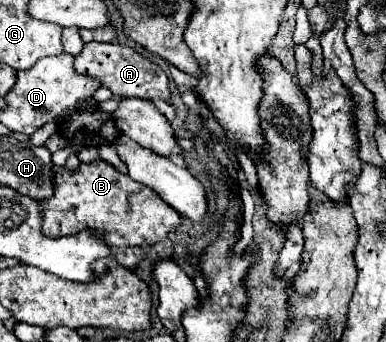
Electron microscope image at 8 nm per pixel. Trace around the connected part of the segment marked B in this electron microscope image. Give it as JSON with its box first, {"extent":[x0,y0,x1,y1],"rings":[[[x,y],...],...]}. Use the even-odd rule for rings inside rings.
{"extent":[42,161,182,247],"rings":[[[106,161],[82,163],[74,173],[66,173],[56,167],[54,197],[42,203],[42,233],[48,237],[76,235],[84,229],[98,229],[104,233],[110,247],[150,247],[168,237],[168,233],[180,227],[182,217],[176,209],[164,203],[150,187],[136,183],[128,175],[118,173]]]}

